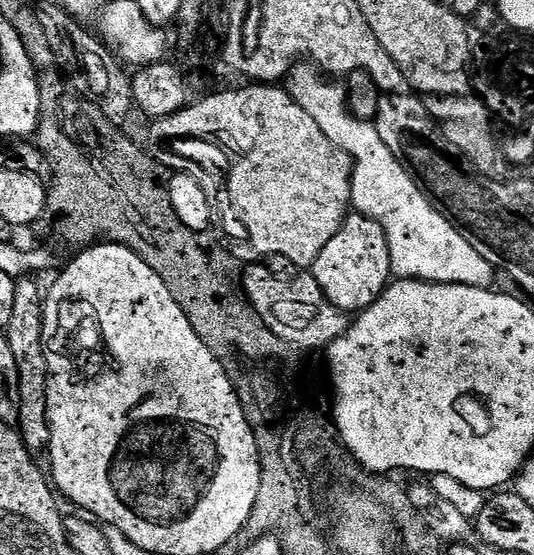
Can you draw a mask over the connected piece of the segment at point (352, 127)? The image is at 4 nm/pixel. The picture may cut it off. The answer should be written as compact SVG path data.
M297 64L286 79L286 89L298 108L304 109L314 119L314 124L326 132L326 140L351 156L354 163L352 206L355 213L365 214L382 224L390 248L393 275L397 279L413 278L419 282L491 287L494 267L470 248L470 240L453 228L446 216L437 212L421 183L397 160L394 152L386 148L382 136L378 136L375 121L364 122L353 116L348 108L347 89L341 83L339 86L336 80L324 86L323 80L319 69Z

